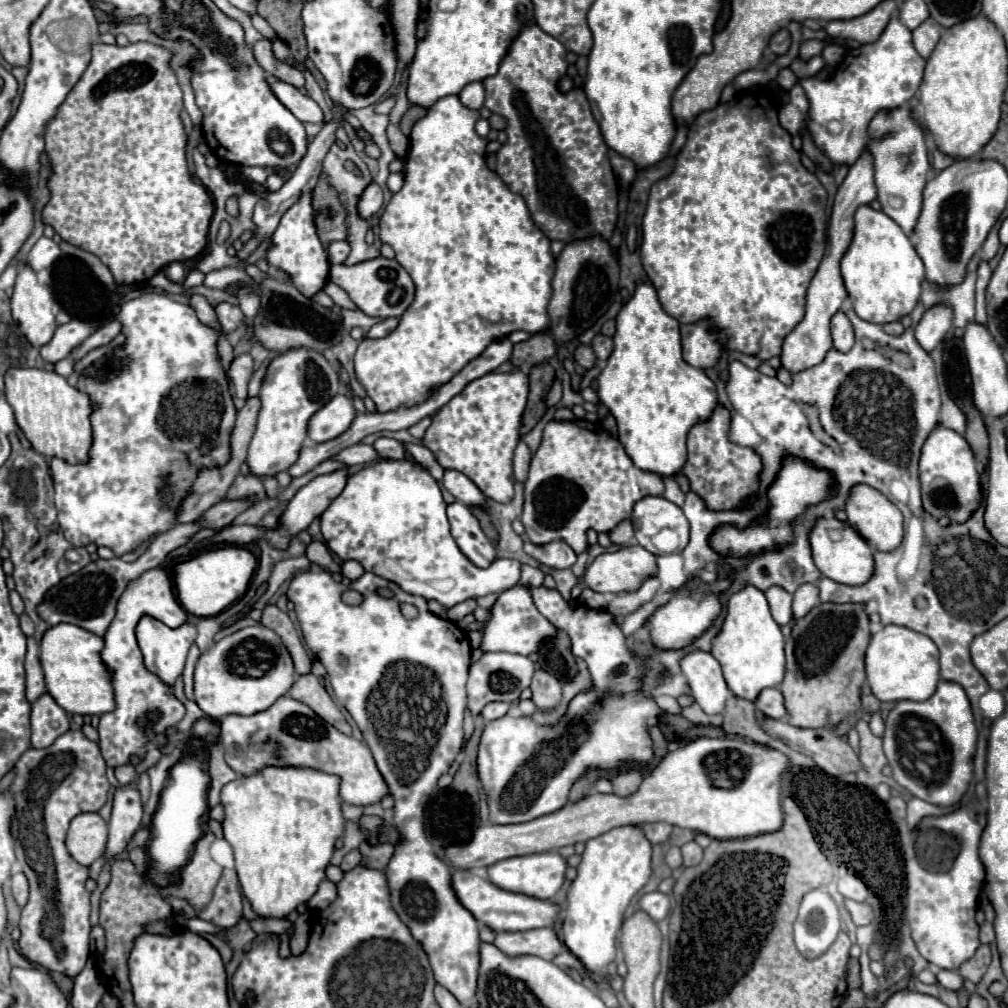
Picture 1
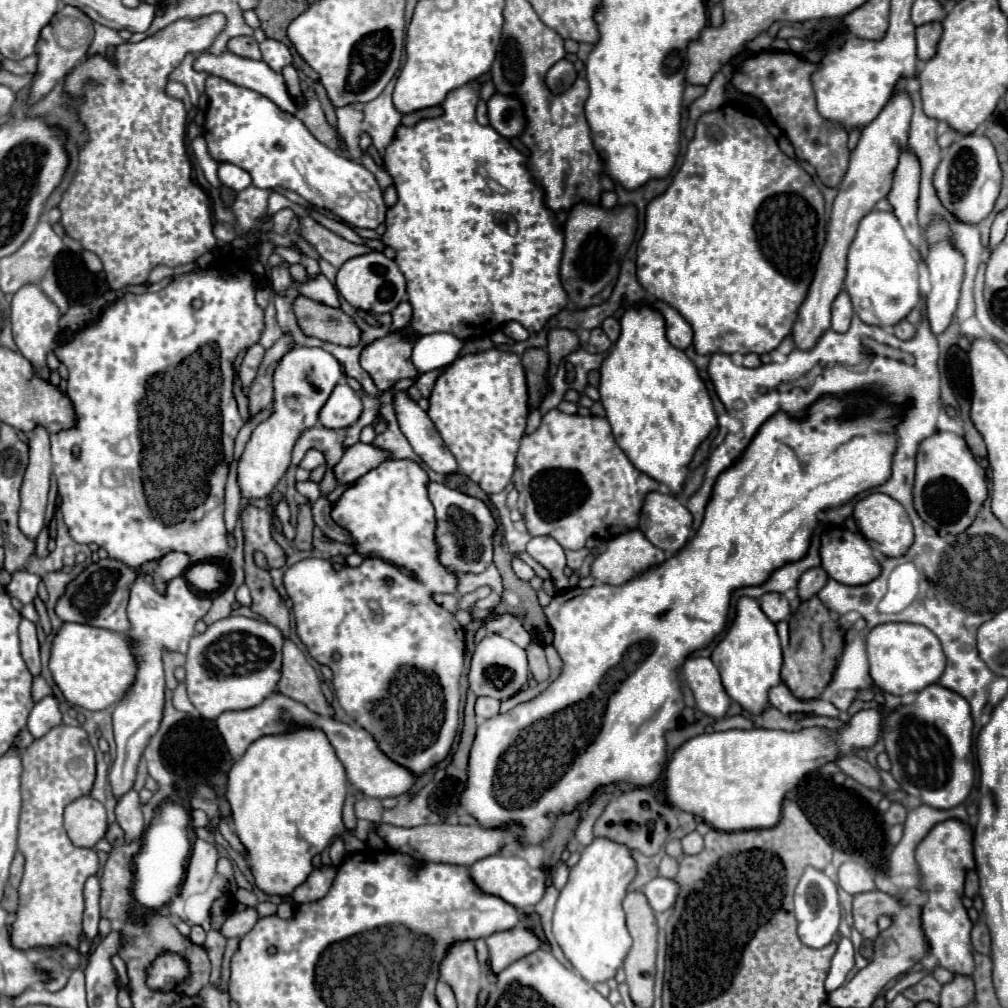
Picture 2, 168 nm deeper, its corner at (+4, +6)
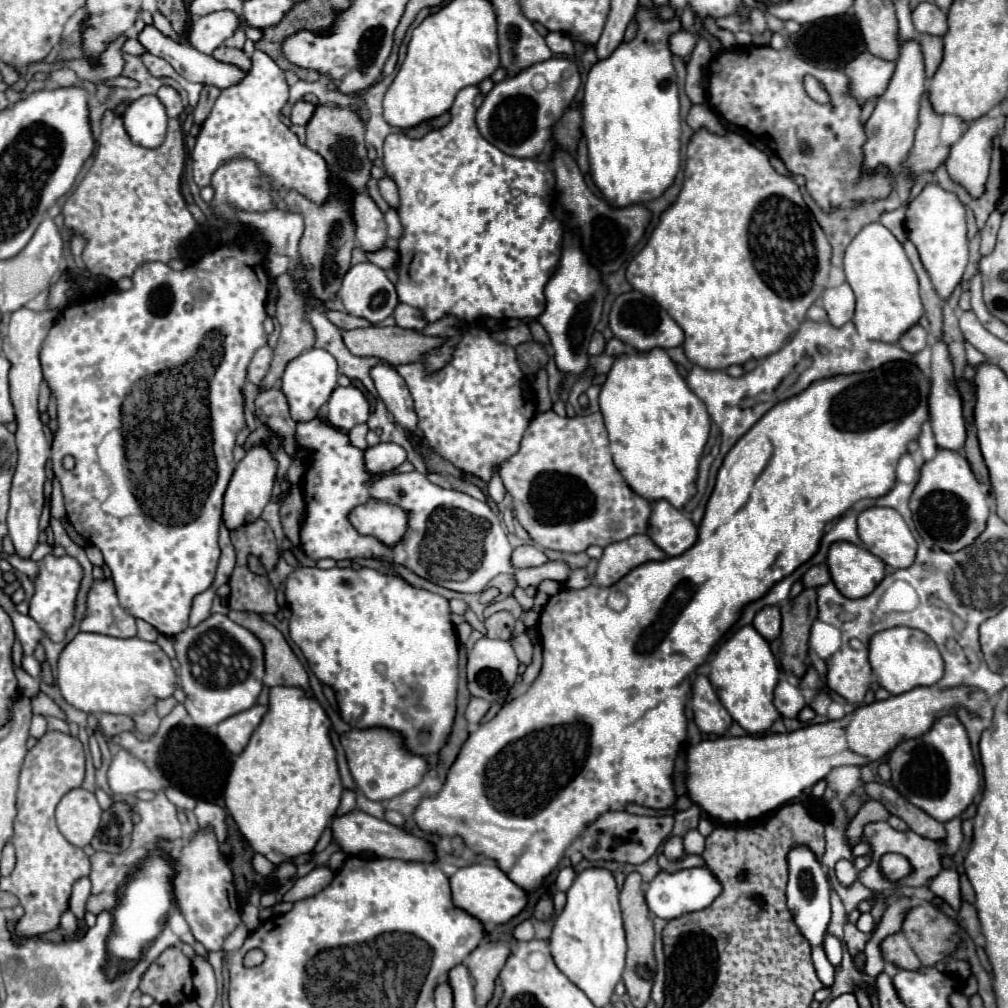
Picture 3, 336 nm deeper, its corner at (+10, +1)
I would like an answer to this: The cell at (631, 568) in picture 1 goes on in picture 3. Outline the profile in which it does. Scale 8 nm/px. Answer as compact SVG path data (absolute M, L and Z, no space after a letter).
M634 535L618 543L610 543L604 547L604 555L598 561L596 569L596 585L610 587L620 581L630 569L646 563L646 561L662 561L666 555L650 541L646 535Z

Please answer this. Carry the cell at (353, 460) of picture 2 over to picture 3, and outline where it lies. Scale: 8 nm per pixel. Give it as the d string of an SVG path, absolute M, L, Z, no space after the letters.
M378 443L364 451L364 467L370 473L392 471L404 461L406 461L406 451L396 443Z

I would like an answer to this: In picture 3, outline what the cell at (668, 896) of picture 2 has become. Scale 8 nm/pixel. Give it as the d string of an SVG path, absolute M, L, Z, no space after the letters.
M694 867L694 869L682 869L678 873L664 873L664 871L660 871L646 885L644 895L646 895L648 909L656 917L674 919L674 917L680 917L682 913L690 913L690 911L704 909L706 905L710 905L710 901L714 901L714 897L718 897L720 891L722 891L722 887L718 885L718 881L714 881L714 875L708 869Z

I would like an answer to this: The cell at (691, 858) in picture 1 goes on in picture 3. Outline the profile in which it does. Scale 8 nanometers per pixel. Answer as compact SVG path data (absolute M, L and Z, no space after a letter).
M696 829L688 831L684 835L684 851L686 851L686 855L700 855L702 849L704 849L704 837Z

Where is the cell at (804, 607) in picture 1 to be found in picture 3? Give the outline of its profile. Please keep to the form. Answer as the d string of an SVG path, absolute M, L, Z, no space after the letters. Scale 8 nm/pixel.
M822 563L822 565L814 565L810 567L804 577L802 577L802 583L804 587L822 587L830 581L830 573L828 573L828 567Z

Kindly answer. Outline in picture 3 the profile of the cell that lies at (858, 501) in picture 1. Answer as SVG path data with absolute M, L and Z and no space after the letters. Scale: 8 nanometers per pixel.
M870 507L858 515L858 537L866 549L886 565L900 569L912 565L916 539L902 515L890 507Z

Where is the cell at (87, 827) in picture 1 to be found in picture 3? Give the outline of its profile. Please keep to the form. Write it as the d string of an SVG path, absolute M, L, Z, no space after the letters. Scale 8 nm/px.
M78 787L62 797L56 807L56 823L60 833L76 847L86 847L98 831L102 809L94 793Z

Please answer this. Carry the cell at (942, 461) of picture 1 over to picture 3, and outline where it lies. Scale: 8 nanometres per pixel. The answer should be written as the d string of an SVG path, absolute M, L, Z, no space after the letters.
M938 449L936 457L922 465L920 479L910 497L910 509L920 537L932 537L936 547L950 553L970 545L986 527L988 517L984 487L976 481L968 461L960 455L960 451L950 449Z

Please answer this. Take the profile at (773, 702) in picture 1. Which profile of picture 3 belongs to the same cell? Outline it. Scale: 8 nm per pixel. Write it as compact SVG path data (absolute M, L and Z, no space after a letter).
M782 679L774 691L774 707L782 717L796 719L798 713L804 709L804 697L798 687L790 685L786 679Z

